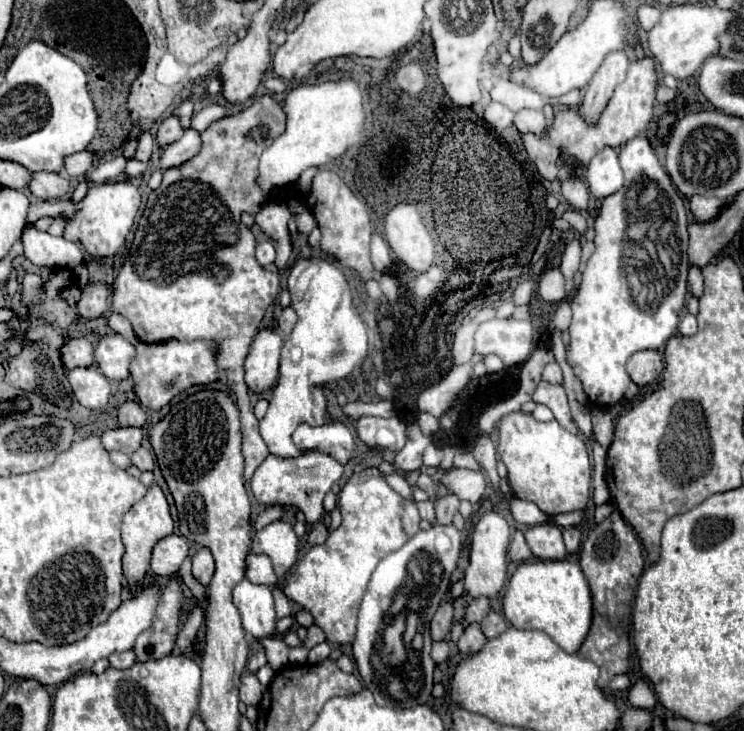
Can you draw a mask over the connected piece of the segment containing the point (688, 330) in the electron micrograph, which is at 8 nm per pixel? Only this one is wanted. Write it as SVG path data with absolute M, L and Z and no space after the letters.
M687 312L687 314L681 318L681 322L679 322L679 332L681 332L683 336L691 336L691 334L697 332L697 320L695 320L693 314Z

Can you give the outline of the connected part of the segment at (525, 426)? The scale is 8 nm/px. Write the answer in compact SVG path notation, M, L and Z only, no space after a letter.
M511 412L499 422L499 458L505 462L509 474L509 484L513 496L523 500L533 500L547 516L555 516L561 512L583 510L591 498L591 462L587 454L587 446L581 436L575 436L561 428L555 420L539 422L527 412Z

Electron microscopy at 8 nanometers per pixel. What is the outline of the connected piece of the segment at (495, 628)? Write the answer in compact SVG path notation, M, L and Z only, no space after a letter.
M489 612L483 620L481 620L481 628L483 628L483 634L487 638L495 638L499 634L503 634L507 630L507 622L503 616L499 616L497 612Z

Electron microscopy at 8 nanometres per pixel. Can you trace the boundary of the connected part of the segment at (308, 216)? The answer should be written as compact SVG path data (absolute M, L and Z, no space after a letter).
M303 210L301 214L297 214L297 228L299 228L299 232L309 234L315 226L317 226L317 222L315 222L315 218L313 218L313 214L309 210Z

